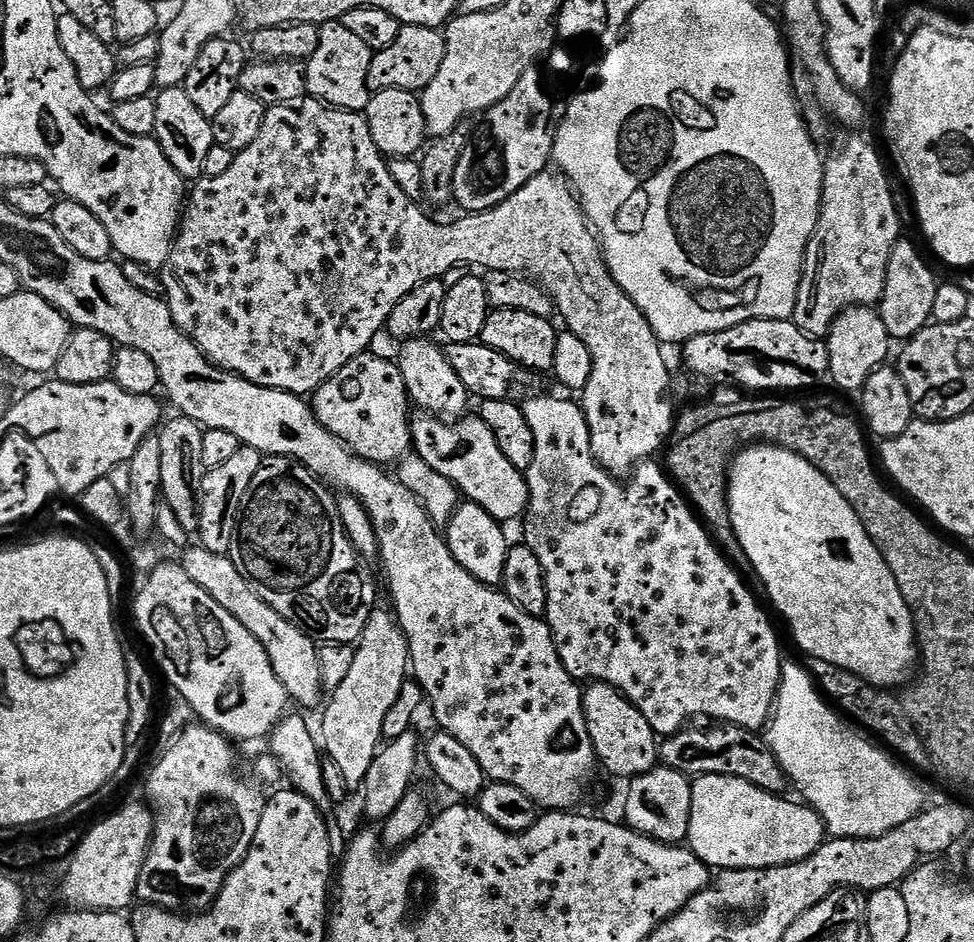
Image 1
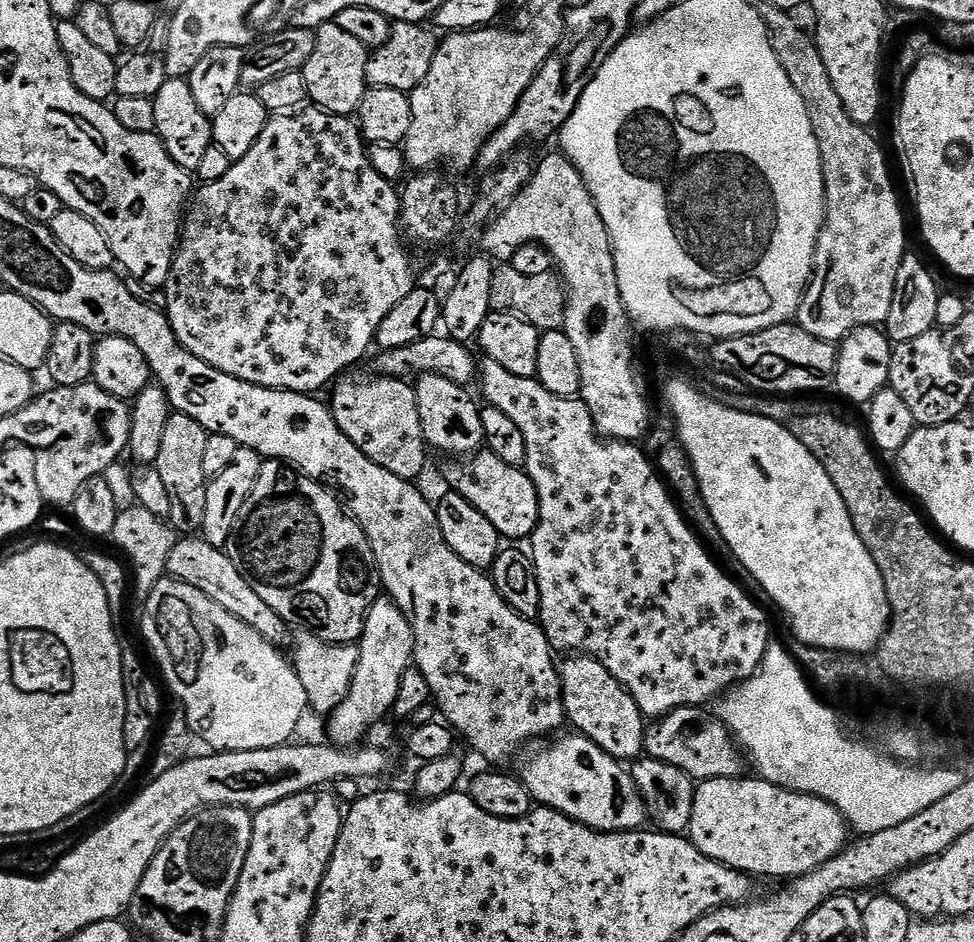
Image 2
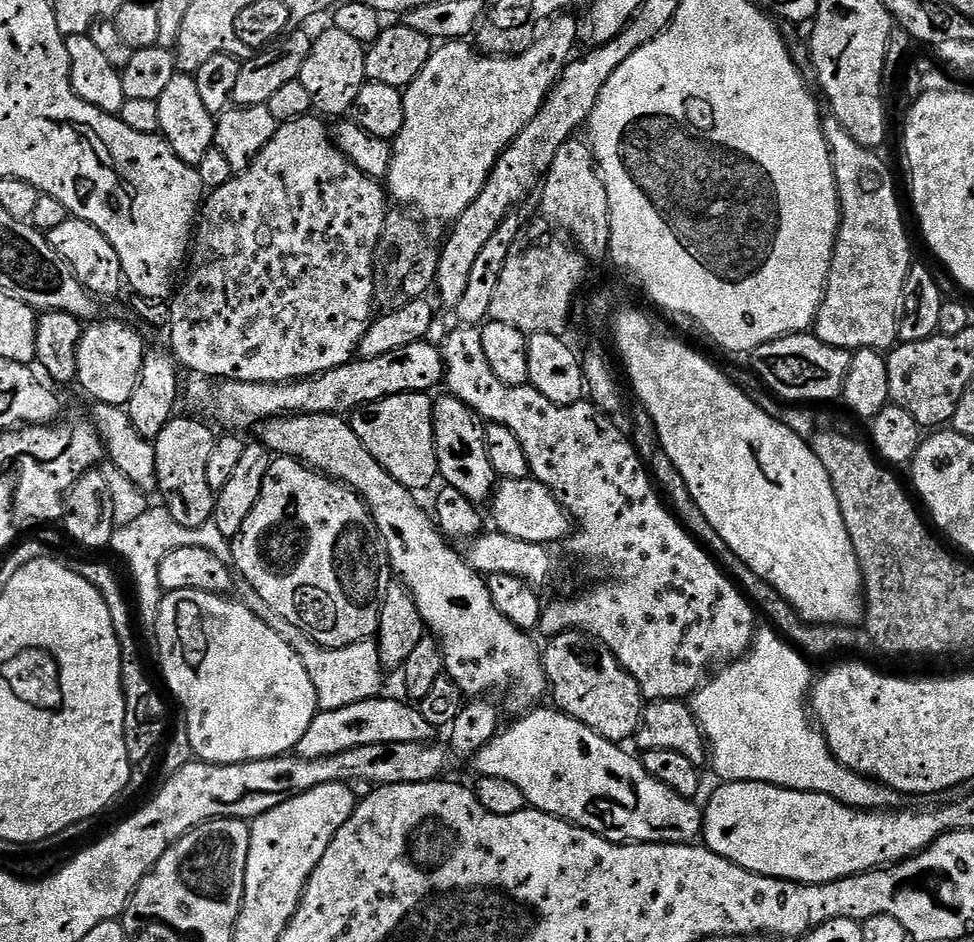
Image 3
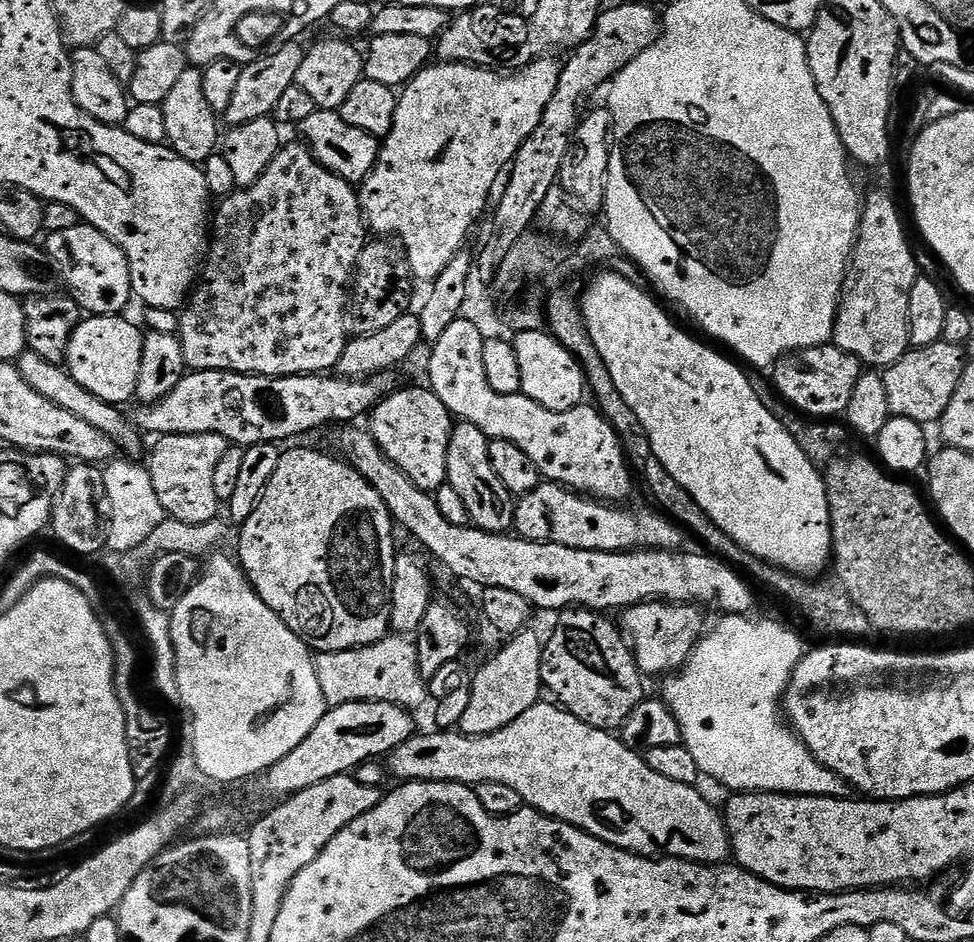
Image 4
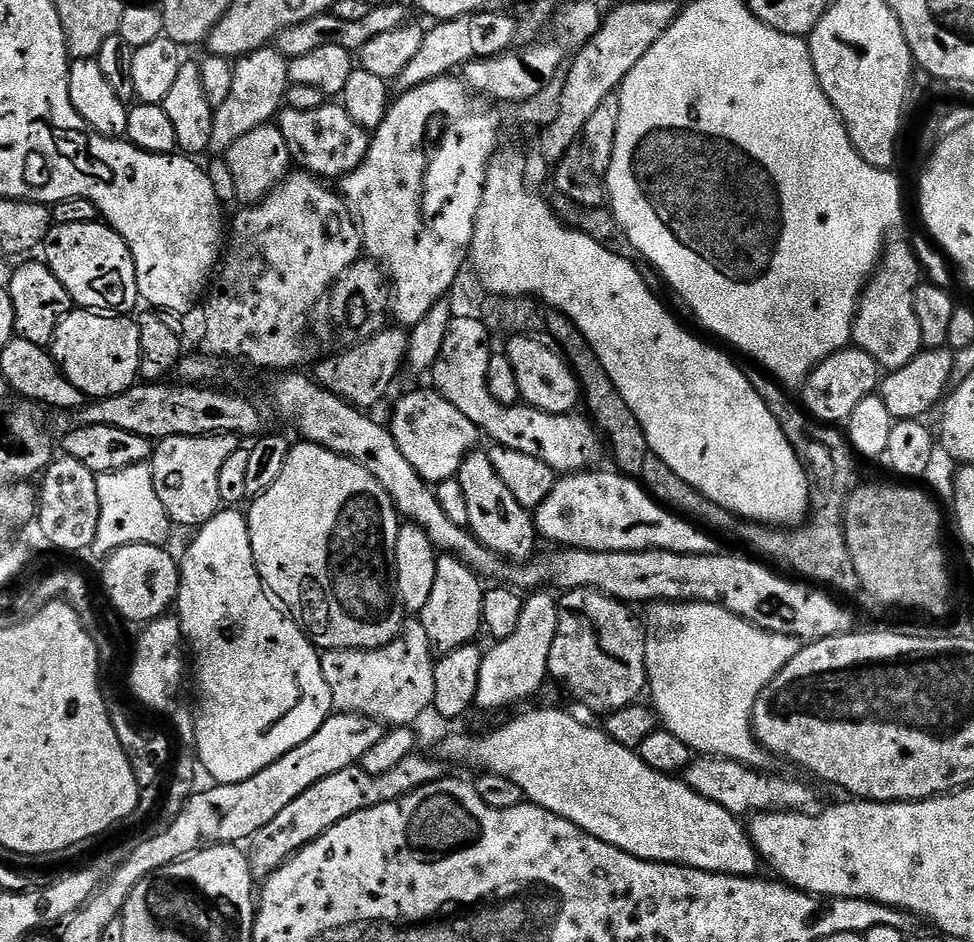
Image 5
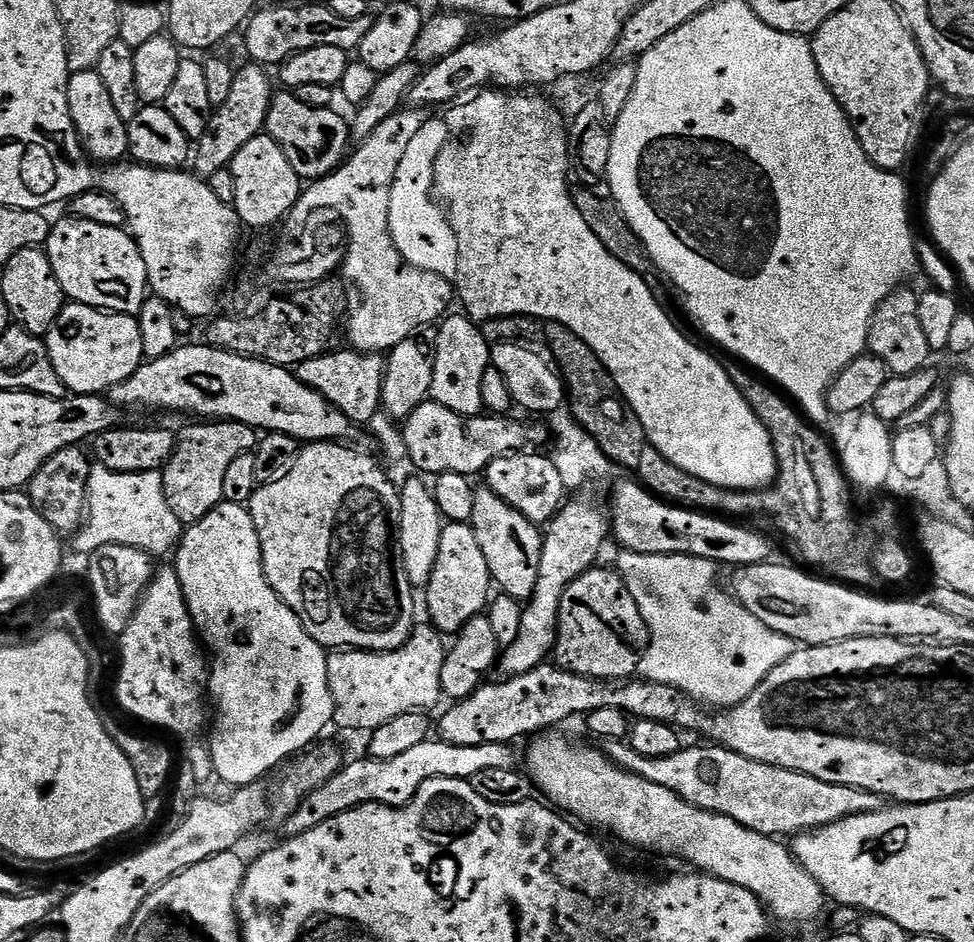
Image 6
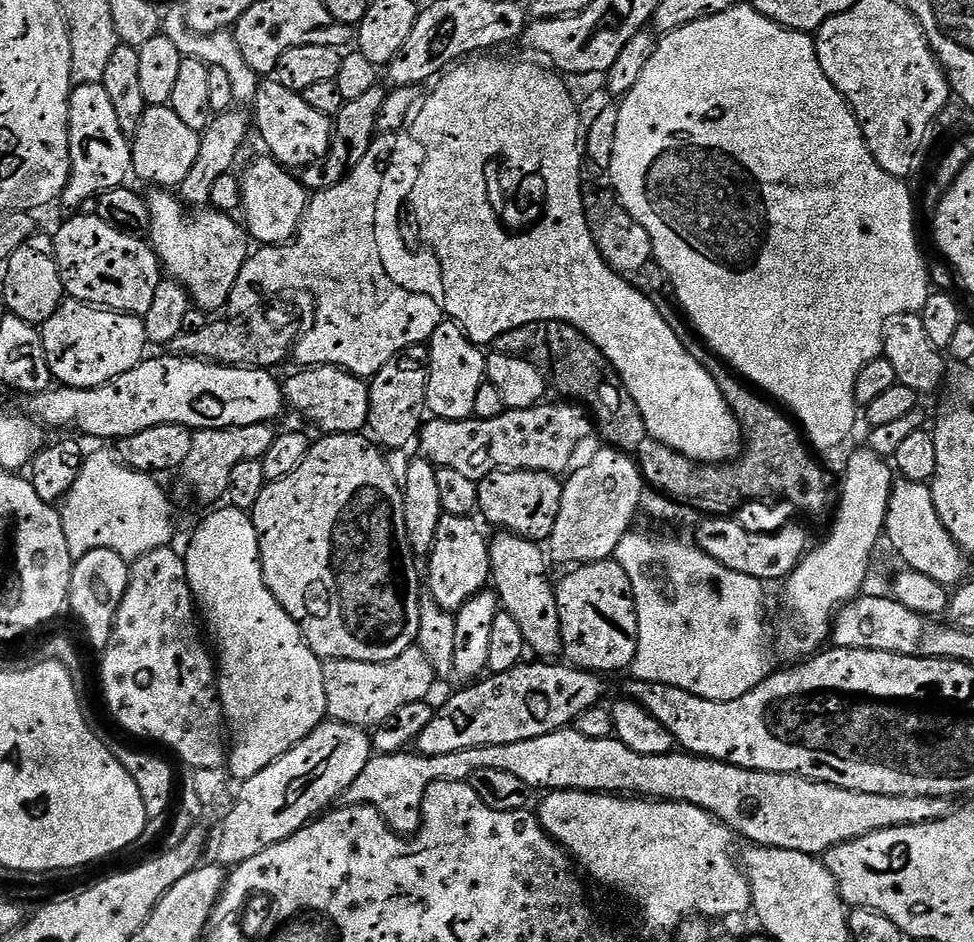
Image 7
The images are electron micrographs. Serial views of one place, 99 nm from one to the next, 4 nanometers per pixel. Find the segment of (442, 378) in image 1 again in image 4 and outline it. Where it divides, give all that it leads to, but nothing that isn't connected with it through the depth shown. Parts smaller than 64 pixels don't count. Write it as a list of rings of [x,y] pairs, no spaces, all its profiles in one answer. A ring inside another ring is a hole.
[[[457,423],[452,429],[450,446],[446,450],[447,484],[462,498],[466,514],[475,527],[484,532],[508,534],[516,522],[516,500],[512,492],[502,486],[502,478],[494,474],[494,462],[490,462],[489,438],[478,426]]]

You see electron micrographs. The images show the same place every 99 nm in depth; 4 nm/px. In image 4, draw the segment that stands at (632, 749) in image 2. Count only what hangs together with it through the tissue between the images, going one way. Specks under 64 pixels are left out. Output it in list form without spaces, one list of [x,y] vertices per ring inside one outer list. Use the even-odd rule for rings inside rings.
[[[583,606],[563,609],[558,616],[560,625],[552,637],[547,637],[541,654],[541,682],[556,695],[555,703],[574,718],[605,730],[619,730],[630,718],[630,710],[646,696],[646,680],[636,664],[632,645],[612,618]]]

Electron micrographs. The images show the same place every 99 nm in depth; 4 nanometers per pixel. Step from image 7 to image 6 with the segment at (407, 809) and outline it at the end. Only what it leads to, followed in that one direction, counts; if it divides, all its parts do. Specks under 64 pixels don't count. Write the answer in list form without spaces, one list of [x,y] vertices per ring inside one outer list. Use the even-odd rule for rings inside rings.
[[[429,738],[418,742],[406,754],[398,754],[398,758],[386,760],[352,760],[341,767],[330,782],[326,782],[308,795],[283,821],[285,837],[306,834],[306,830],[314,830],[322,822],[331,820],[333,816],[349,812],[351,808],[360,808],[363,804],[384,804],[388,808],[403,808],[418,794],[422,782],[430,778],[458,778],[471,781],[474,774],[481,770],[506,770],[516,768],[516,756],[507,744],[483,744],[482,746],[454,746],[439,738]],[[612,742],[607,745],[606,755],[619,768],[641,776],[646,782],[664,786],[702,810],[717,812],[750,830],[773,838],[799,836],[802,832],[810,832],[863,812],[879,812],[882,807],[882,797],[873,792],[822,782],[766,762],[754,762],[731,748],[707,747],[684,746],[670,758],[646,758],[627,743]]]

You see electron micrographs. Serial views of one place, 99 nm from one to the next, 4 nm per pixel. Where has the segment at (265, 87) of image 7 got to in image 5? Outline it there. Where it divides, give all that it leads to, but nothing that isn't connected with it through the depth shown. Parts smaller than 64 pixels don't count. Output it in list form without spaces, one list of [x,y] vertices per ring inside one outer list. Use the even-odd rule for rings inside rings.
[[[325,102],[318,110],[294,110],[285,107],[278,116],[278,126],[282,130],[282,138],[286,138],[286,150],[290,150],[292,163],[297,169],[312,173],[317,178],[343,178],[349,176],[364,161],[368,153],[369,133],[346,110],[336,102]]]

